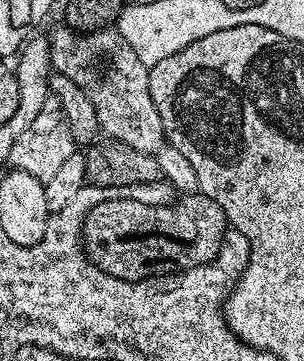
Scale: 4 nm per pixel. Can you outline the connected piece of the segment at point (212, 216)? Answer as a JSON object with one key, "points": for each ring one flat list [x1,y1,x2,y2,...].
{"points":[[199,193,181,194,168,204,142,204,134,199,108,200,89,215,87,254,107,275,139,282,211,263,229,231,222,205]]}

